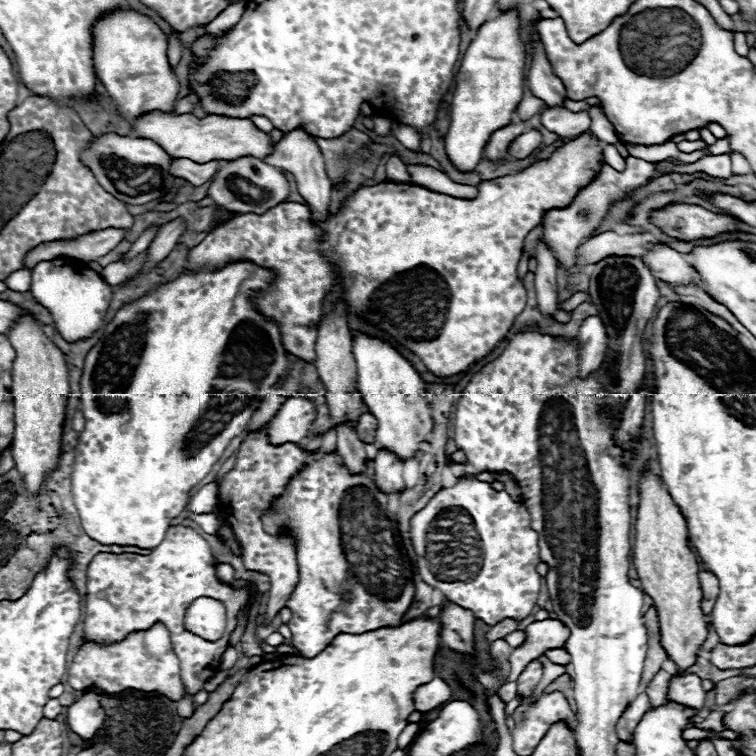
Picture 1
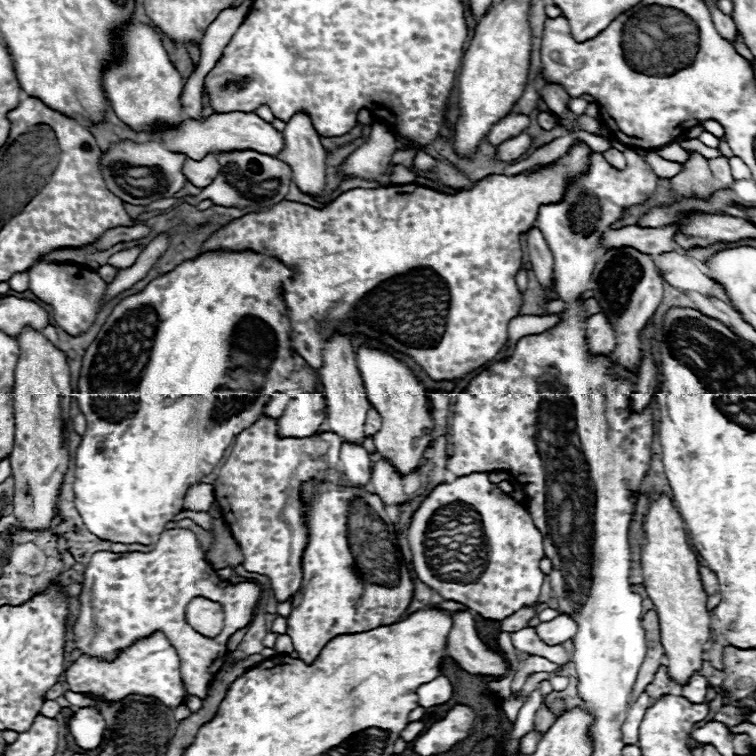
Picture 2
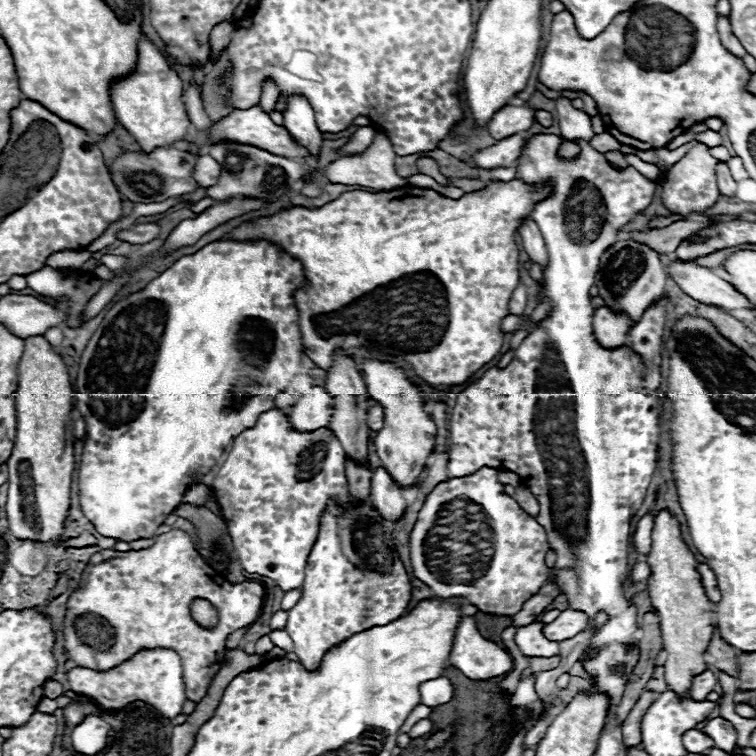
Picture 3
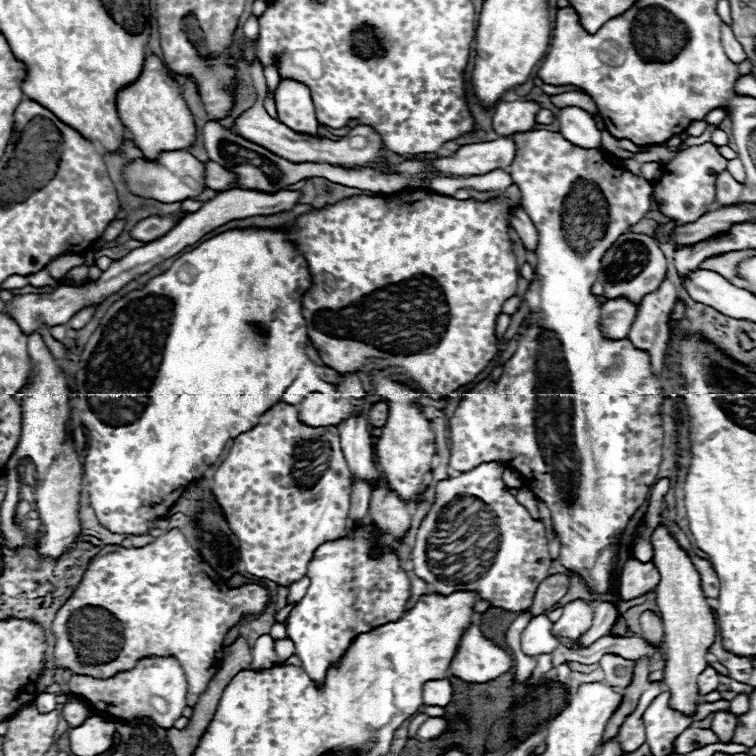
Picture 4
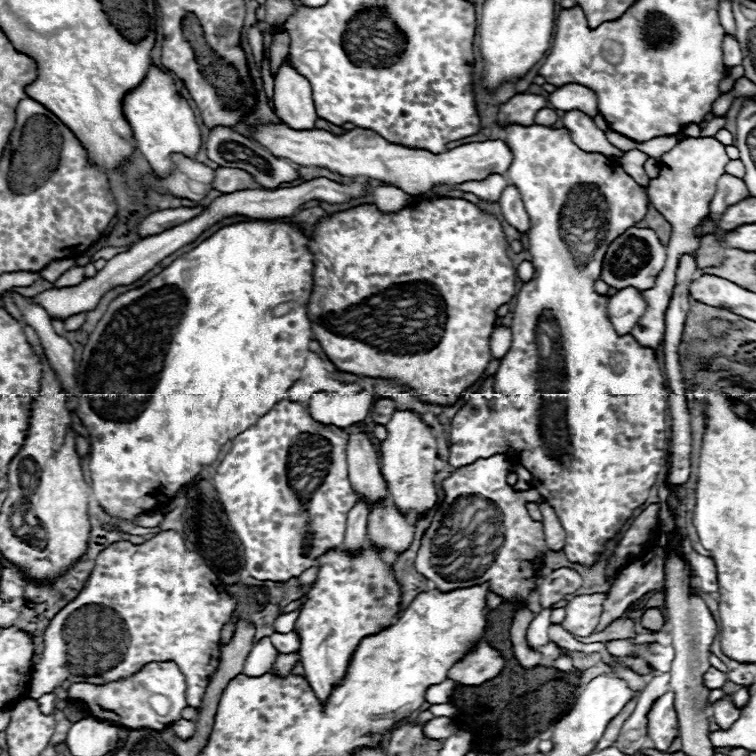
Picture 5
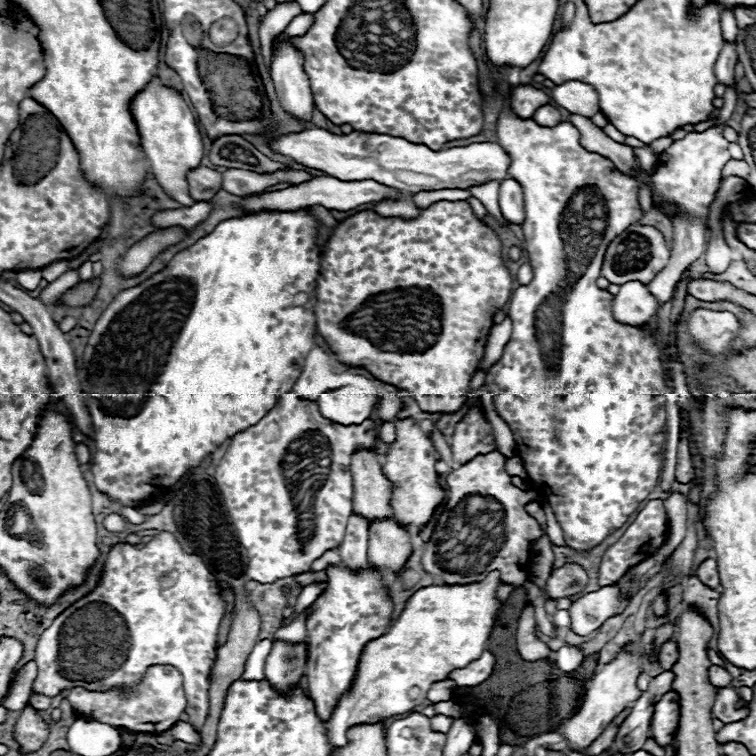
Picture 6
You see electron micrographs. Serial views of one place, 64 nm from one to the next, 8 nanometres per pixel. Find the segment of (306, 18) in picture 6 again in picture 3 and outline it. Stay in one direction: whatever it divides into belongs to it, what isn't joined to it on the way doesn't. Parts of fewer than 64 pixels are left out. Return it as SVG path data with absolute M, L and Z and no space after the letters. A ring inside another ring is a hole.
M266 80L264 90L262 90L262 98L260 98L260 106L270 112L278 102L278 86L274 80Z

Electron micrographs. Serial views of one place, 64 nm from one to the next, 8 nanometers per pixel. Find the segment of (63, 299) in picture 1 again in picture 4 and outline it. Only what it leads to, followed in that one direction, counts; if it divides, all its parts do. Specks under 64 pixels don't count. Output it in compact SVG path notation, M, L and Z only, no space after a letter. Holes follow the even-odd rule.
M40 270L40 272L32 274L32 276L28 276L28 280L30 280L32 286L52 286L52 288L60 286L60 282L54 280L46 270Z

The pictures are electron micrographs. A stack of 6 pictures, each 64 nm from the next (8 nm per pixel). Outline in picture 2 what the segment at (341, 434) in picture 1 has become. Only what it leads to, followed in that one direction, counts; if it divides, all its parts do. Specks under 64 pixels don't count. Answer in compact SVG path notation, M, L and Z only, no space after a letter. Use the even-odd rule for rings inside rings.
M344 442L342 450L340 450L340 470L346 474L350 484L366 486L370 482L370 476L372 476L368 452L358 444L350 446Z

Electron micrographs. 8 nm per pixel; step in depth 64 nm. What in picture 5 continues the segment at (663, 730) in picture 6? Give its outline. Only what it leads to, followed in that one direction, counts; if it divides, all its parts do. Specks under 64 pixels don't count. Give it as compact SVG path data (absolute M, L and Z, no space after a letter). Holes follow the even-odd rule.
M674 694L660 696L648 714L648 738L660 752L668 752L672 740L678 736L678 716L674 710Z

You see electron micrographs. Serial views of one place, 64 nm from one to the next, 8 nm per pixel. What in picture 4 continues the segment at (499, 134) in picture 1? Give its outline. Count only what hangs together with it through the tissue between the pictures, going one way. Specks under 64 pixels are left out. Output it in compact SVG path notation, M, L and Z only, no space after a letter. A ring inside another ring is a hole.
M514 100L514 102L500 102L496 106L492 128L500 136L510 136L512 132L526 132L534 128L536 112L540 104L534 100Z

